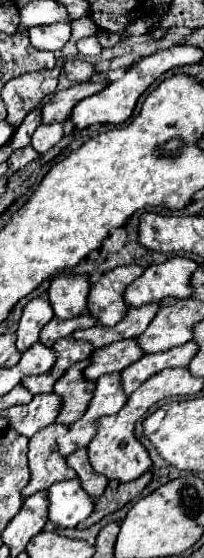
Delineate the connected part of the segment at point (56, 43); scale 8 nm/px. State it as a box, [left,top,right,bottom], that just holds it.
[28,24,70,50]

